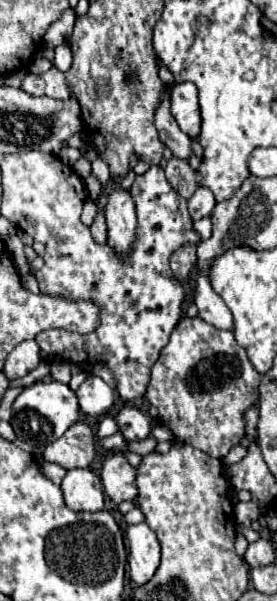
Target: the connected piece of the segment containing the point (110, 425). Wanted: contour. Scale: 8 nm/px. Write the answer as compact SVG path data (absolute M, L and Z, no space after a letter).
M105 417L105 419L101 421L99 429L97 429L97 437L99 437L99 439L103 439L103 437L109 437L109 435L113 435L113 433L117 433L117 431L119 431L119 429L117 429L115 419Z

